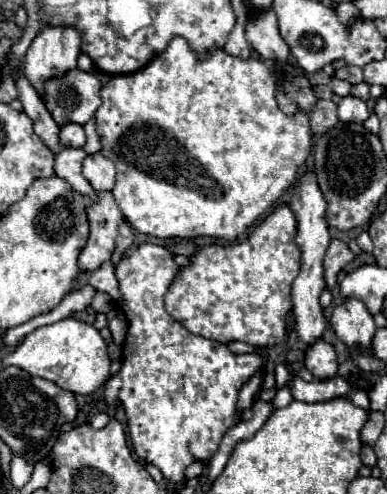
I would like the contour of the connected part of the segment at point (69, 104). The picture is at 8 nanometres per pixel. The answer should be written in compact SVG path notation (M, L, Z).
M73 69L65 77L45 83L43 101L59 127L65 123L85 125L101 103L99 91L101 83L93 73Z

